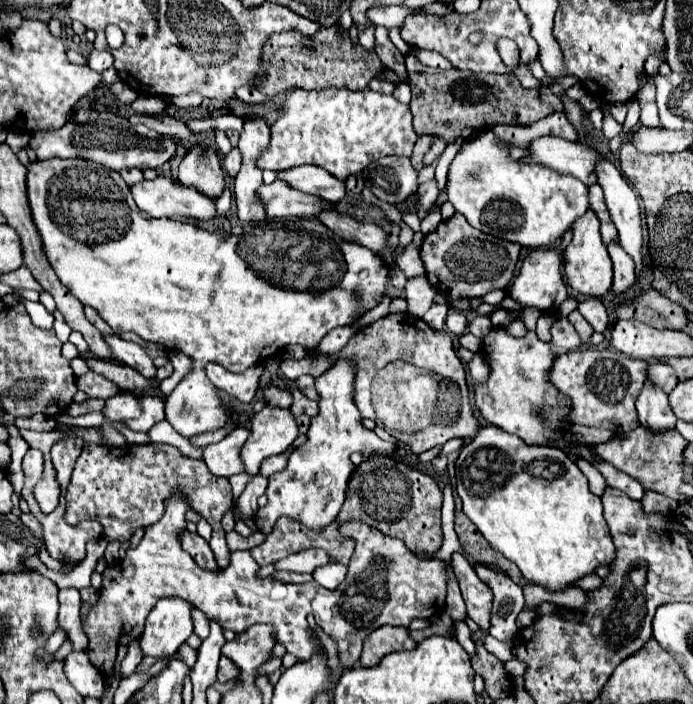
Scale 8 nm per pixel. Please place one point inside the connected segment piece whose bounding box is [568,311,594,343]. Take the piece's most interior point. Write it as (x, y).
(584, 330)

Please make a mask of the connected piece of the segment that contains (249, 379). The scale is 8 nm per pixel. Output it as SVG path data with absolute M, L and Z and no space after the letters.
M208 363L206 375L216 387L220 387L220 389L228 391L230 395L234 395L236 399L248 403L254 399L254 395L258 391L258 379L262 375L262 369L264 369L264 363L258 363L244 373L230 373L216 363Z

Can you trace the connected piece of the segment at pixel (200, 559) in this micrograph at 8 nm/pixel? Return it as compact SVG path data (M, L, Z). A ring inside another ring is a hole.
M182 531L180 533L180 543L182 543L182 549L188 551L196 559L196 563L200 567L218 569L216 561L214 561L214 555L212 555L212 549L210 549L210 545L208 545L208 541L204 537L200 537L198 533Z

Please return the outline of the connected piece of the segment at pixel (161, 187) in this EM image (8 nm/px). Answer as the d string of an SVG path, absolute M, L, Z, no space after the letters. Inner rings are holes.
M158 177L154 181L142 181L134 185L132 197L136 205L152 217L192 217L206 221L216 215L212 199L200 195L196 189L174 183L168 177Z

